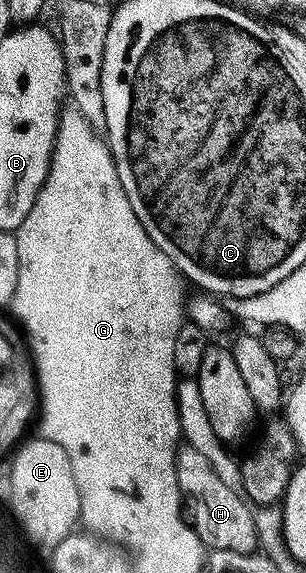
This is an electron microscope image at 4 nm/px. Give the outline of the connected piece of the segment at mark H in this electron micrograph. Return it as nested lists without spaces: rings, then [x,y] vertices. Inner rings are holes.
[[[184,445],[175,458],[175,467],[180,491],[187,493],[188,490],[195,497],[193,528],[203,541],[204,547],[242,554],[256,553],[259,537],[255,527],[255,516],[248,499],[236,487],[225,484],[225,480],[217,476],[213,464],[209,464],[209,460],[205,460],[205,456],[197,452],[197,448]]]

